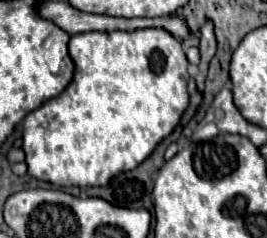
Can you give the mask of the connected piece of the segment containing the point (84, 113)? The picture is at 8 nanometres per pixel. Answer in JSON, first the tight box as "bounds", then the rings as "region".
{"bounds":[23,29,189,187],"region":[[[165,29],[139,31],[93,31],[73,35],[69,53],[75,61],[75,75],[67,89],[45,101],[23,119],[23,151],[27,175],[57,187],[107,185],[111,177],[135,169],[153,149],[171,135],[189,105],[187,81],[189,61],[181,43]]]}

